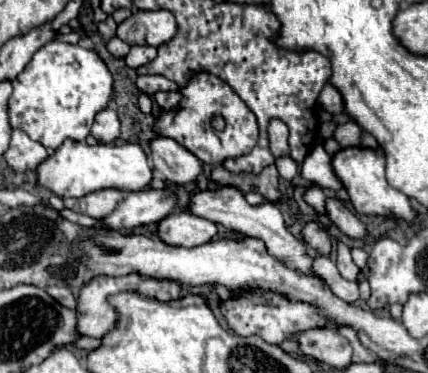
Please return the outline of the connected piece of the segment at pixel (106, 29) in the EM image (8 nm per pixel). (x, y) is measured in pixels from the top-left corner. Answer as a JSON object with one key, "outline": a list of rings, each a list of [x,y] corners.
{"outline":[[[108,16],[104,22],[98,24],[98,32],[100,32],[104,42],[108,42],[108,40],[112,40],[116,36],[116,22],[112,20],[112,16]]]}

